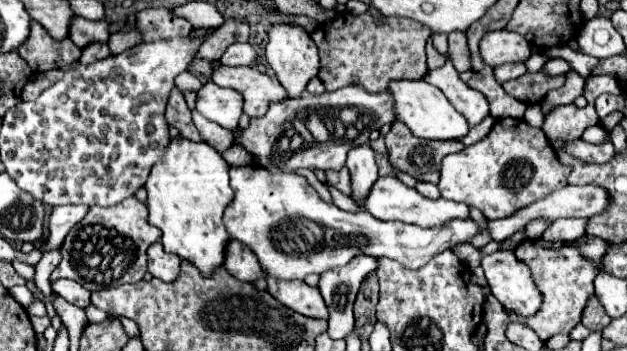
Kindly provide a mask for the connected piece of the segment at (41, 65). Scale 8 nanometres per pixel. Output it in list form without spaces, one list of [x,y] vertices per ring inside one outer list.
[[[32,20],[28,40],[20,44],[18,54],[28,62],[34,72],[48,72],[52,68],[66,68],[80,58],[80,48],[70,38],[52,40],[44,28]]]

